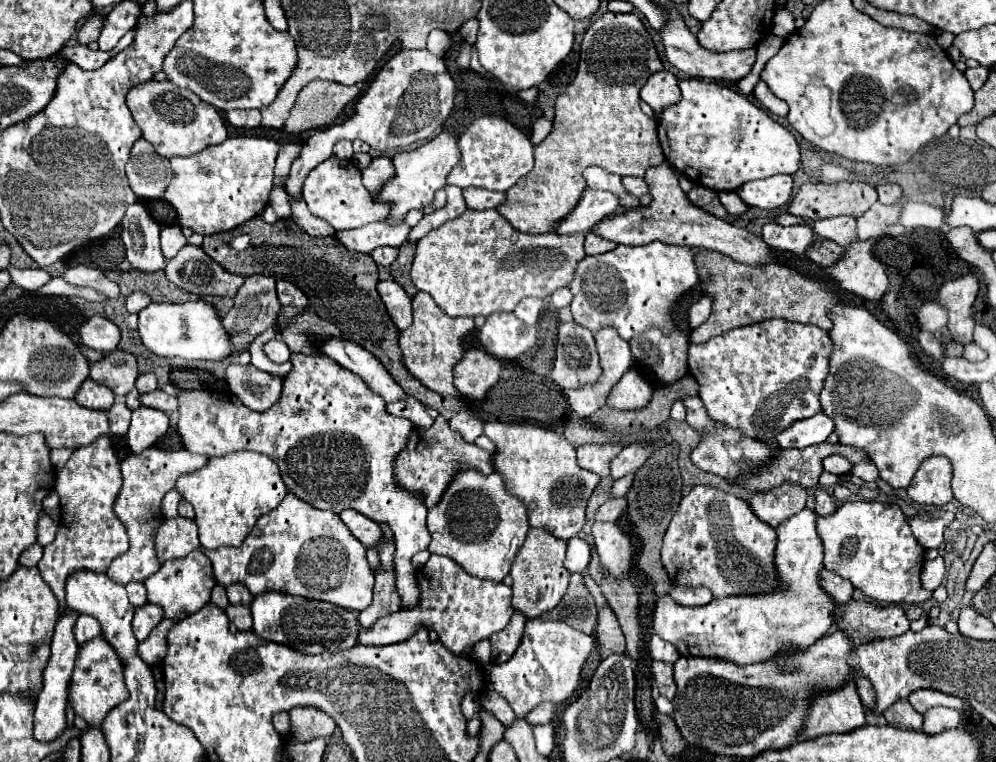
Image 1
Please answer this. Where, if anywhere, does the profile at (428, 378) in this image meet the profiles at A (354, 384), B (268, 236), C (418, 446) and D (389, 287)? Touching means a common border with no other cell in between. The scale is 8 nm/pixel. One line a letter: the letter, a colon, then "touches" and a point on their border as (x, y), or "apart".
A: apart
B: touches (419, 380)
C: apart
D: touches (412, 316)

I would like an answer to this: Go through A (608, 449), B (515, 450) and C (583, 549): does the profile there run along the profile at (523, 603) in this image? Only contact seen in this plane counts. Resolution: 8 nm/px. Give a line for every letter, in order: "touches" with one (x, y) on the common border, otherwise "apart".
A: apart
B: touches (549, 532)
C: touches (565, 557)

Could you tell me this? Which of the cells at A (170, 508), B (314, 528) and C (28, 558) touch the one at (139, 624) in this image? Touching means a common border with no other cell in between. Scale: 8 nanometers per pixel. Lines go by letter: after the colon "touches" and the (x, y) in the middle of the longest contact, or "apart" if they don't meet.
A: apart
B: apart
C: apart

